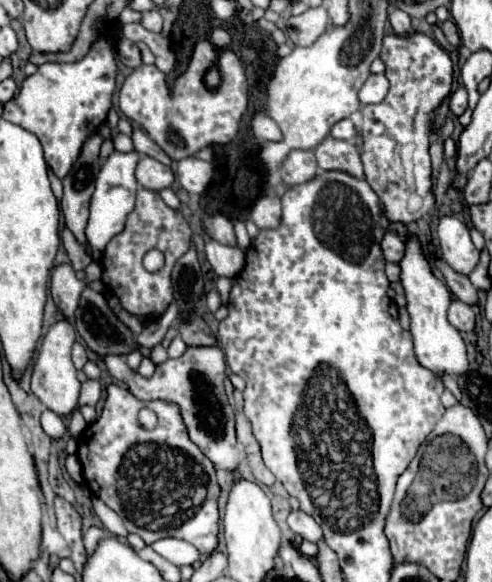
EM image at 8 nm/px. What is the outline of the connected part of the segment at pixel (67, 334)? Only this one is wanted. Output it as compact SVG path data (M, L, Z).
M59 320L55 322L47 336L43 338L35 368L33 368L33 376L31 376L31 390L33 394L47 406L51 408L55 414L63 416L63 414L71 414L77 408L77 398L79 398L79 390L81 390L81 382L77 380L77 370L71 362L71 346L75 342L75 328L69 320Z

